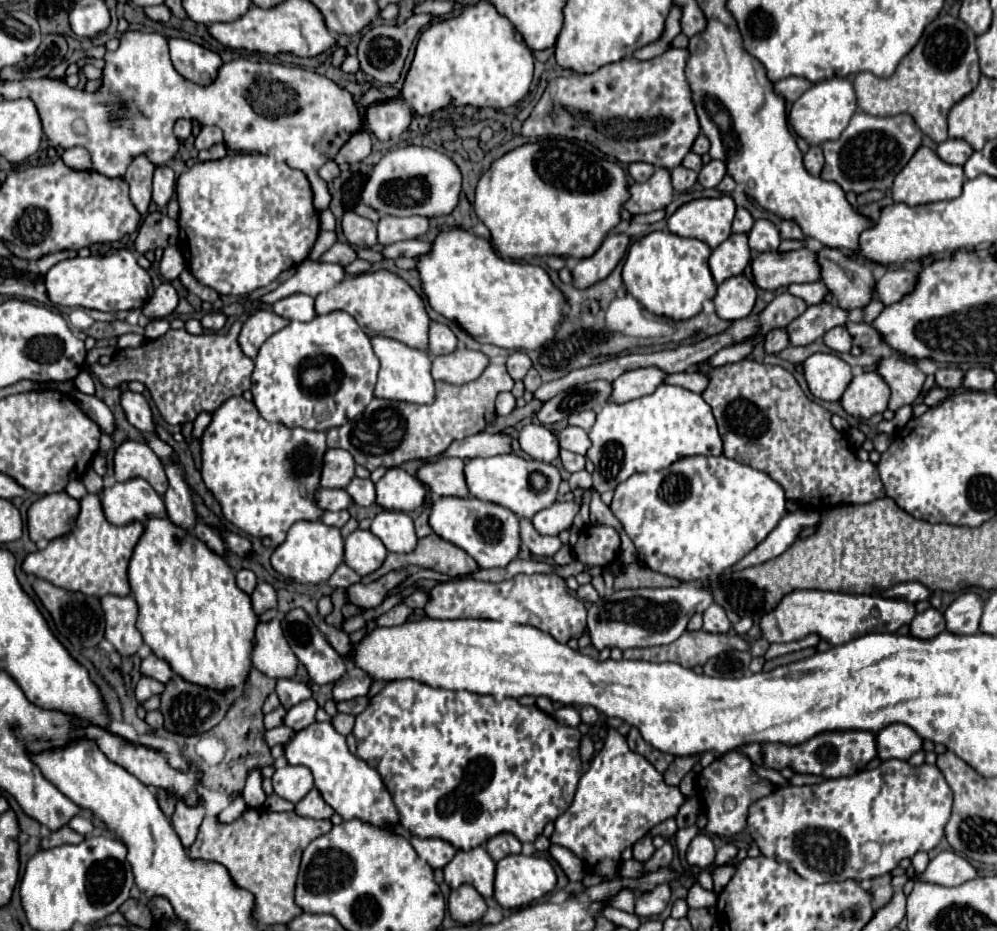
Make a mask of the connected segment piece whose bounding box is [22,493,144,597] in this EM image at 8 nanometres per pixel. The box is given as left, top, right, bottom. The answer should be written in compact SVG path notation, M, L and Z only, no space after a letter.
M88 493L80 501L80 517L76 519L76 527L62 539L50 541L46 549L30 553L24 559L22 569L24 573L32 573L66 591L80 591L84 595L94 595L94 597L104 597L104 595L126 597L130 595L128 563L142 533L144 533L144 525L138 521L122 527L112 525L104 517L100 497Z

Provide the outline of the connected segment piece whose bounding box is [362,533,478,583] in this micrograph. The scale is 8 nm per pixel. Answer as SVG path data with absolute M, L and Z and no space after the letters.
M432 533L424 539L420 539L418 547L412 553L388 553L384 565L380 569L376 569L374 573L362 577L362 583L372 583L390 571L404 569L408 565L432 569L436 573L450 575L450 577L466 575L466 573L472 573L474 569L478 569L476 561L466 551L462 551L454 543L444 541L442 537Z

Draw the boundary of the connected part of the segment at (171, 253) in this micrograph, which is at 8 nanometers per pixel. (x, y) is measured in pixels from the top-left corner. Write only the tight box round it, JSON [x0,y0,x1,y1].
[160,247,186,281]

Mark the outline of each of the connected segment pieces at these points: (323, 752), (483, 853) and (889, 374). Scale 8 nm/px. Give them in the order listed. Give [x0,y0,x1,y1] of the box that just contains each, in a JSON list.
[[286,721,398,831],[444,847,496,897],[878,357,926,411]]

